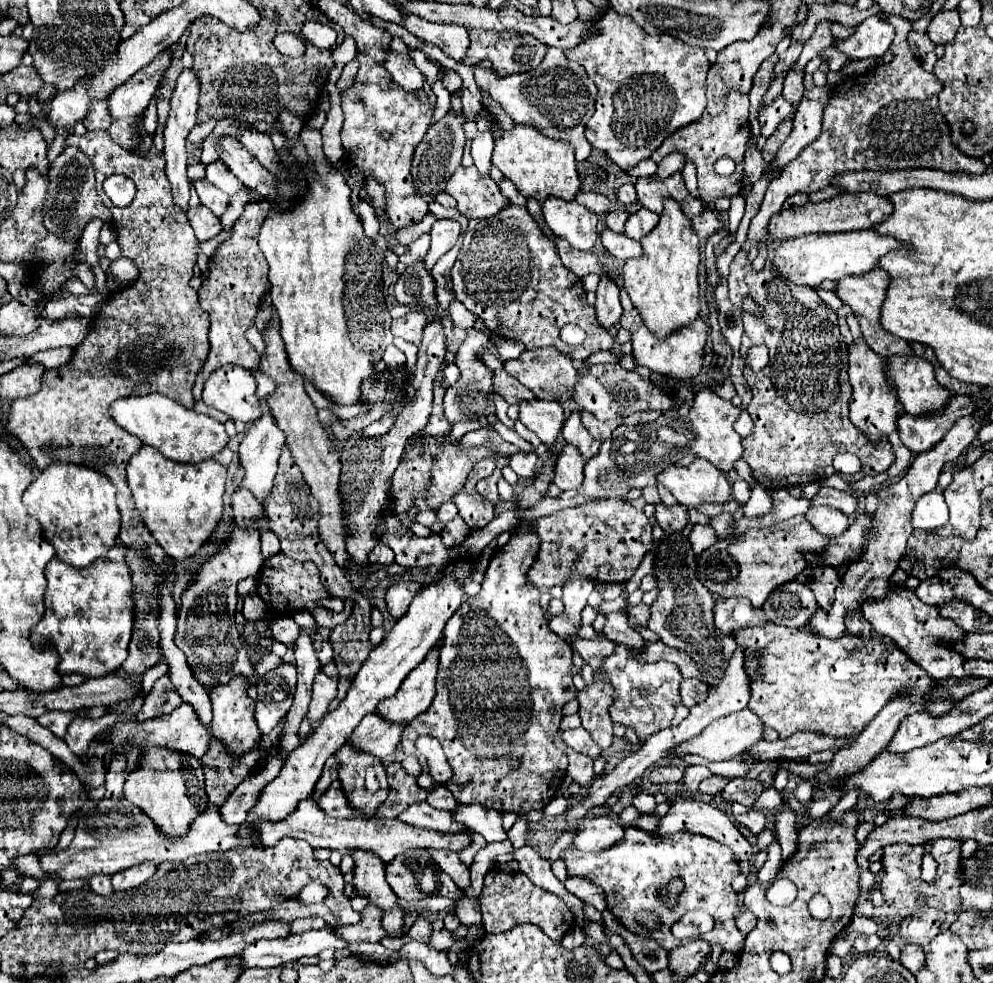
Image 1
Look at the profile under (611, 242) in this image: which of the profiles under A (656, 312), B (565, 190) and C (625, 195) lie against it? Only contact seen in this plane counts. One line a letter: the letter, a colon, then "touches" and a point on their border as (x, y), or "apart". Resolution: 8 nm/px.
A: touches (637, 257)
B: apart
C: apart

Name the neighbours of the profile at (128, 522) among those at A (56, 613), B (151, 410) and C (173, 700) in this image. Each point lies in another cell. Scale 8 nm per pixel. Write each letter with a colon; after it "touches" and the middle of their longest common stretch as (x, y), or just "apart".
A: touches (123, 544)
B: touches (141, 395)
C: touches (174, 687)

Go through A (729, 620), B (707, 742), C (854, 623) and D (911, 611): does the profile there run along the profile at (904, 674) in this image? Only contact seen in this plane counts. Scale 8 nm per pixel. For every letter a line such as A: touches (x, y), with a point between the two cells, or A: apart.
A: touches (750, 626)
B: touches (757, 716)
C: touches (857, 635)
D: touches (915, 663)

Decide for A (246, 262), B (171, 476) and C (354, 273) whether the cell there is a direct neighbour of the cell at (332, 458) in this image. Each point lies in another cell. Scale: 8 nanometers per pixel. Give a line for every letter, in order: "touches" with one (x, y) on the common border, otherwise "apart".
A: touches (258, 362)
B: apart
C: touches (285, 351)

